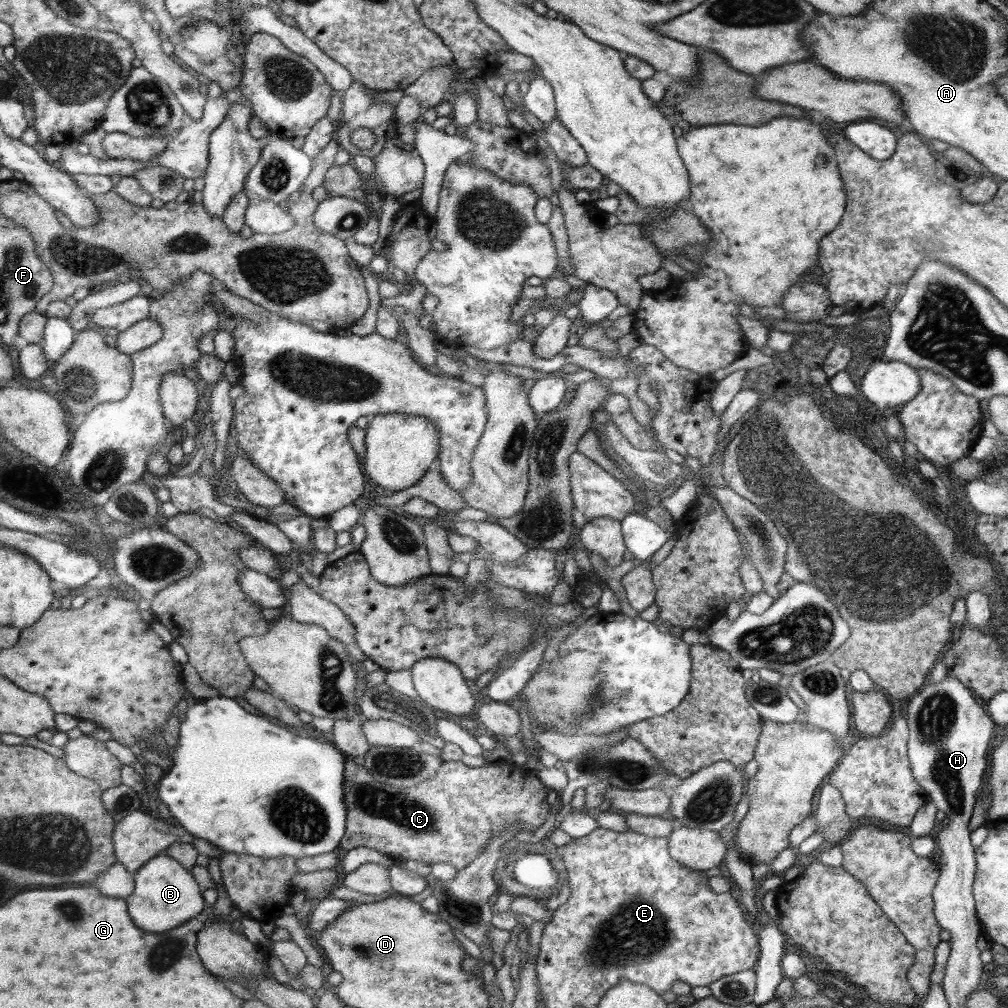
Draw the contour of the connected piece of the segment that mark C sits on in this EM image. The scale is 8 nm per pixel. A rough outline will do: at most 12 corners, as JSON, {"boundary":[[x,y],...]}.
{"boundary":[[512,760],[411,787],[344,764],[339,848],[467,868],[548,787]]}

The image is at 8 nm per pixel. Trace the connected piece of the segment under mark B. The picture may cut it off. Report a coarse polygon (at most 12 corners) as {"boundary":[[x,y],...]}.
{"boundary":[[178,861],[134,876],[128,914],[146,932],[202,916],[202,889]]}

